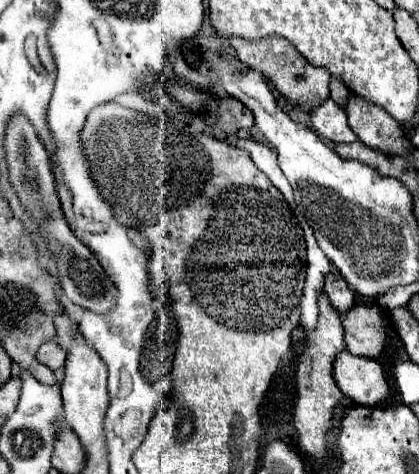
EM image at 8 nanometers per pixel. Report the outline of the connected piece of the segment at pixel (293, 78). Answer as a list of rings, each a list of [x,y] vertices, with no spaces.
[[[272,36],[266,38],[264,42],[248,42],[242,38],[230,38],[230,44],[234,46],[238,60],[256,72],[266,74],[266,78],[274,84],[274,88],[290,102],[290,104],[298,104],[302,106],[306,112],[312,112],[316,106],[320,106],[324,100],[330,98],[330,90],[328,90],[328,82],[330,82],[330,74],[324,68],[316,68],[312,64],[308,64],[296,50],[292,44],[288,44],[284,38],[280,36]]]

